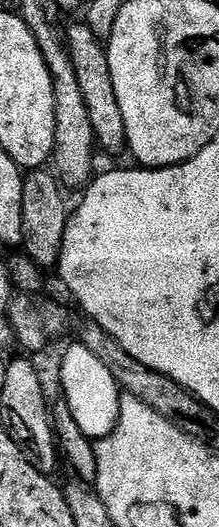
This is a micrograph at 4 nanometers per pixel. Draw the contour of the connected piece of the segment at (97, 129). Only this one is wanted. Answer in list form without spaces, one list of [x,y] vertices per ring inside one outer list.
[[[84,22],[70,25],[64,38],[80,90],[82,90],[82,98],[88,110],[88,118],[92,124],[97,147],[110,154],[116,154],[122,150],[124,152],[127,147],[124,128],[126,118],[121,115],[118,93],[115,92],[112,83],[111,66],[108,64],[106,49],[101,39],[97,38]]]

